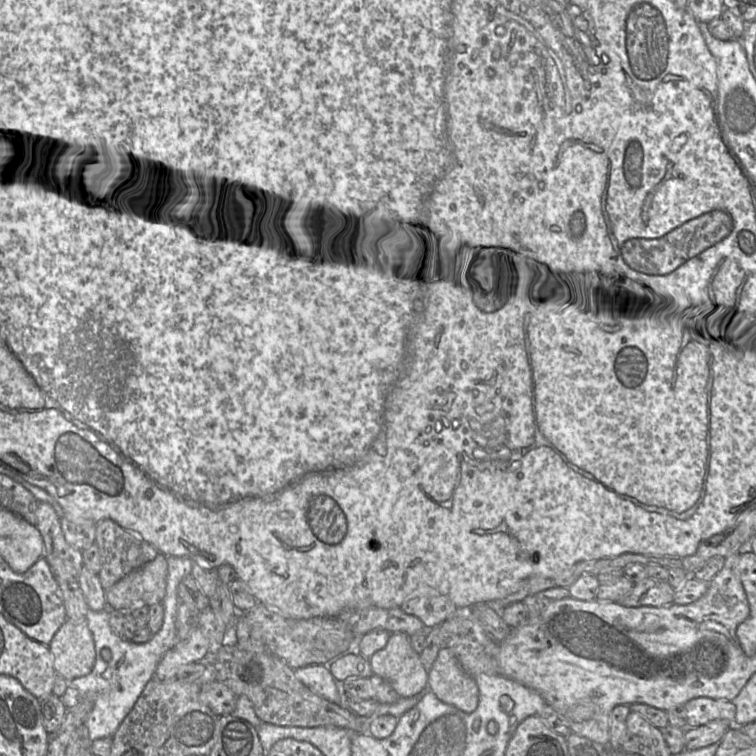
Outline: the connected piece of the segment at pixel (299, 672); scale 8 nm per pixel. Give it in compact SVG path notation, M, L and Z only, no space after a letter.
M310 665L296 668L294 674L314 693L342 708L348 707L345 691L340 688L340 693L337 693L338 680L331 674L327 665Z

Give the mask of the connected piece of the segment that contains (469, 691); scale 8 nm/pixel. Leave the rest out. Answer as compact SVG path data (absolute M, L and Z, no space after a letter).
M447 648L439 651L428 670L428 690L442 702L471 713L479 703L479 689L475 678L465 673L458 660Z

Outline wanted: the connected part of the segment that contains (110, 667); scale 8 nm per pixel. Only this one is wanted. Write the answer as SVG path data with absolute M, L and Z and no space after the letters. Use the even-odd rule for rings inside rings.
M168 556L168 574L166 595L162 601L164 619L161 629L153 634L148 642L135 644L122 639L114 633L109 625L110 610L89 611L85 617L88 627L93 635L96 660L94 667L88 675L68 681L69 687L74 687L82 695L81 701L92 701L93 707L86 719L86 728L90 740L112 737L122 721L132 710L141 695L145 685L154 678L155 669L162 656L179 640L176 629L178 606L178 586L182 579L191 575L193 563L187 557ZM102 649L109 649L111 659L104 661L100 656Z

